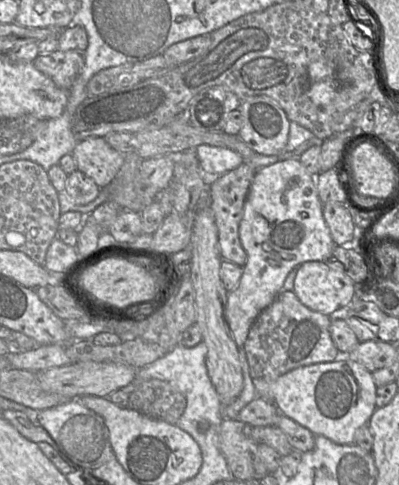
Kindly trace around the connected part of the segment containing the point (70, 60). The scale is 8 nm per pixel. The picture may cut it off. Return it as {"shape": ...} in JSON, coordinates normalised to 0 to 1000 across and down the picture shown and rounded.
{"shape":[[[138,103],[120,111],[95,111],[83,130],[148,181],[175,188],[208,146],[211,120],[208,107]]]}

